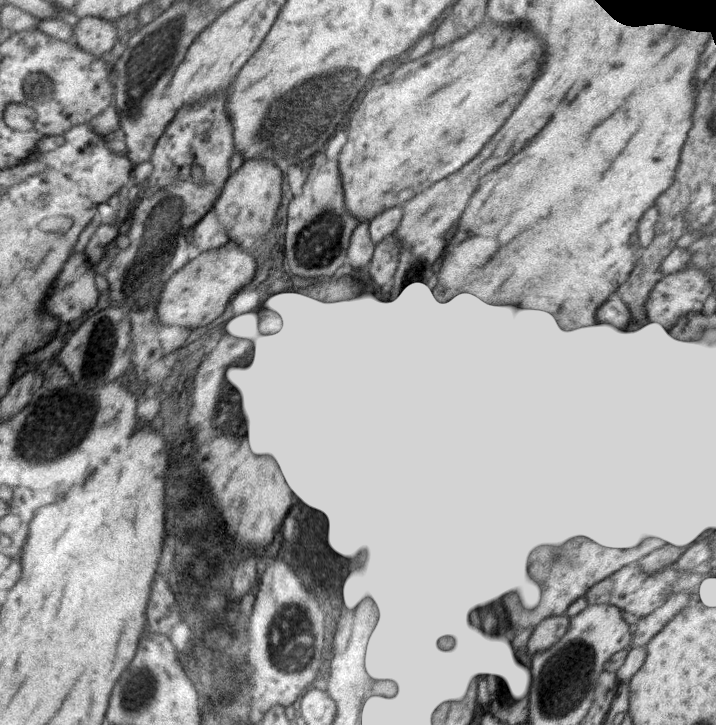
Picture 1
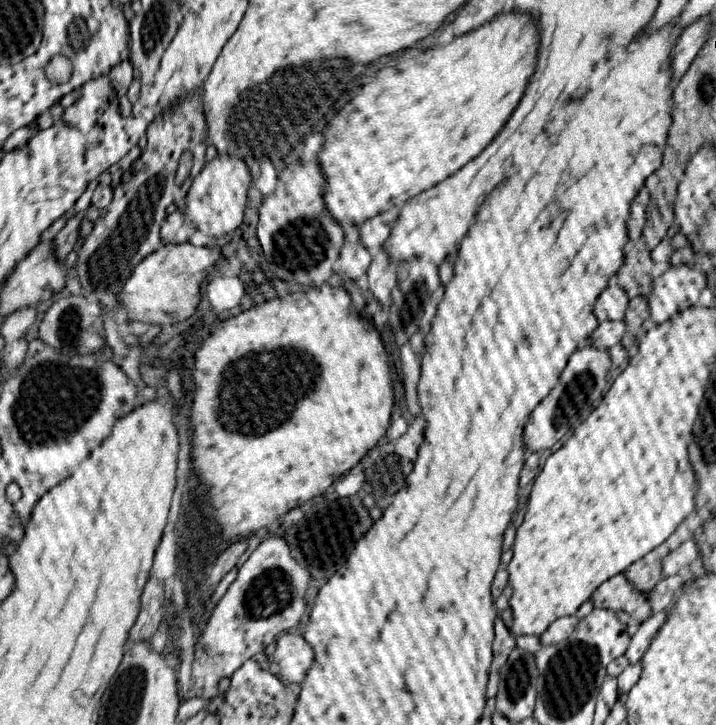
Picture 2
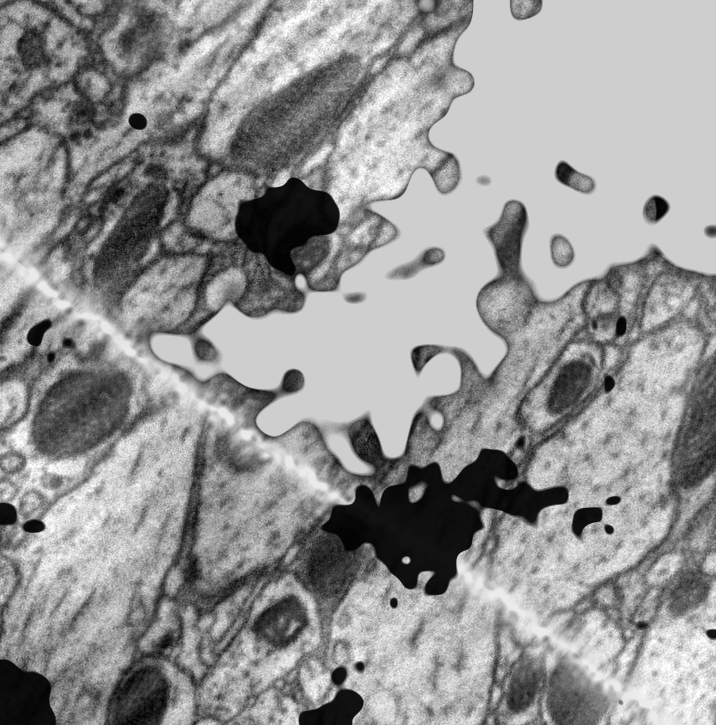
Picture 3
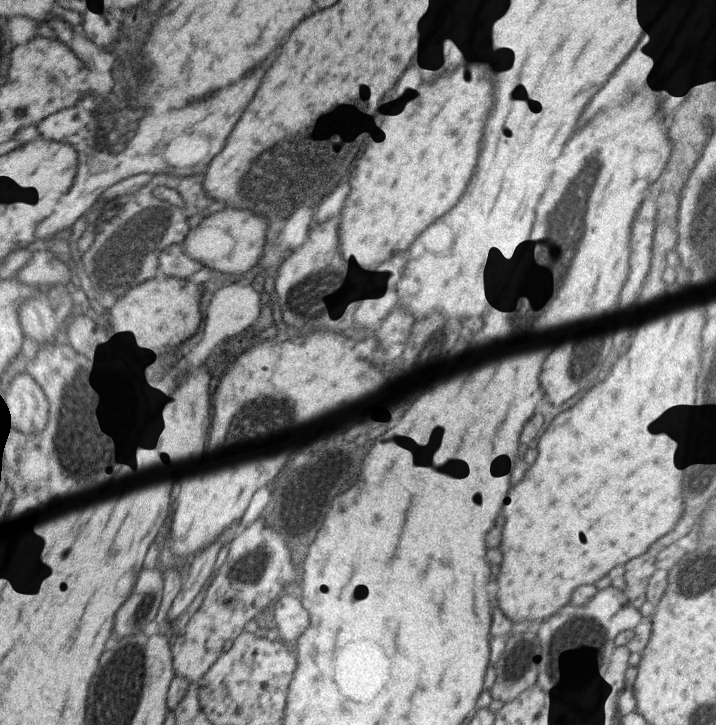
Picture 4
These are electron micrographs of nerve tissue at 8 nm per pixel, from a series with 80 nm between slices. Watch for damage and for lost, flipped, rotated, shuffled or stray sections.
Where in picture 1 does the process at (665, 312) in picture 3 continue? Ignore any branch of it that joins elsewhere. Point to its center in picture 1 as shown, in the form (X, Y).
(681, 292)

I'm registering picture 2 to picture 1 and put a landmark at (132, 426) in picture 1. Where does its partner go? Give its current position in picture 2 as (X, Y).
(136, 408)

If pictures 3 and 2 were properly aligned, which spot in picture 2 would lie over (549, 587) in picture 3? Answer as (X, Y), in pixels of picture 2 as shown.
(559, 594)

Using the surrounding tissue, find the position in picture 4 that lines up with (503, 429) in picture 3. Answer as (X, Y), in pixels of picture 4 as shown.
(516, 399)

